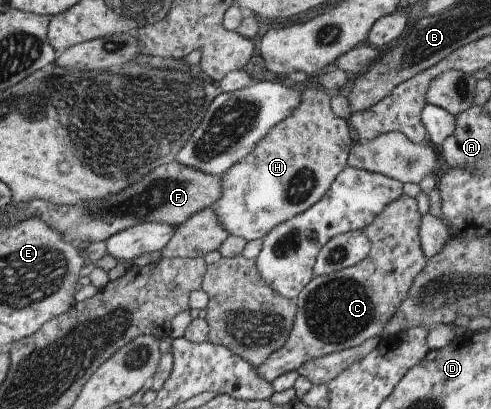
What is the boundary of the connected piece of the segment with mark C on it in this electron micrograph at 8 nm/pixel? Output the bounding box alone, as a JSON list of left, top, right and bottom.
[257,195,427,382]

